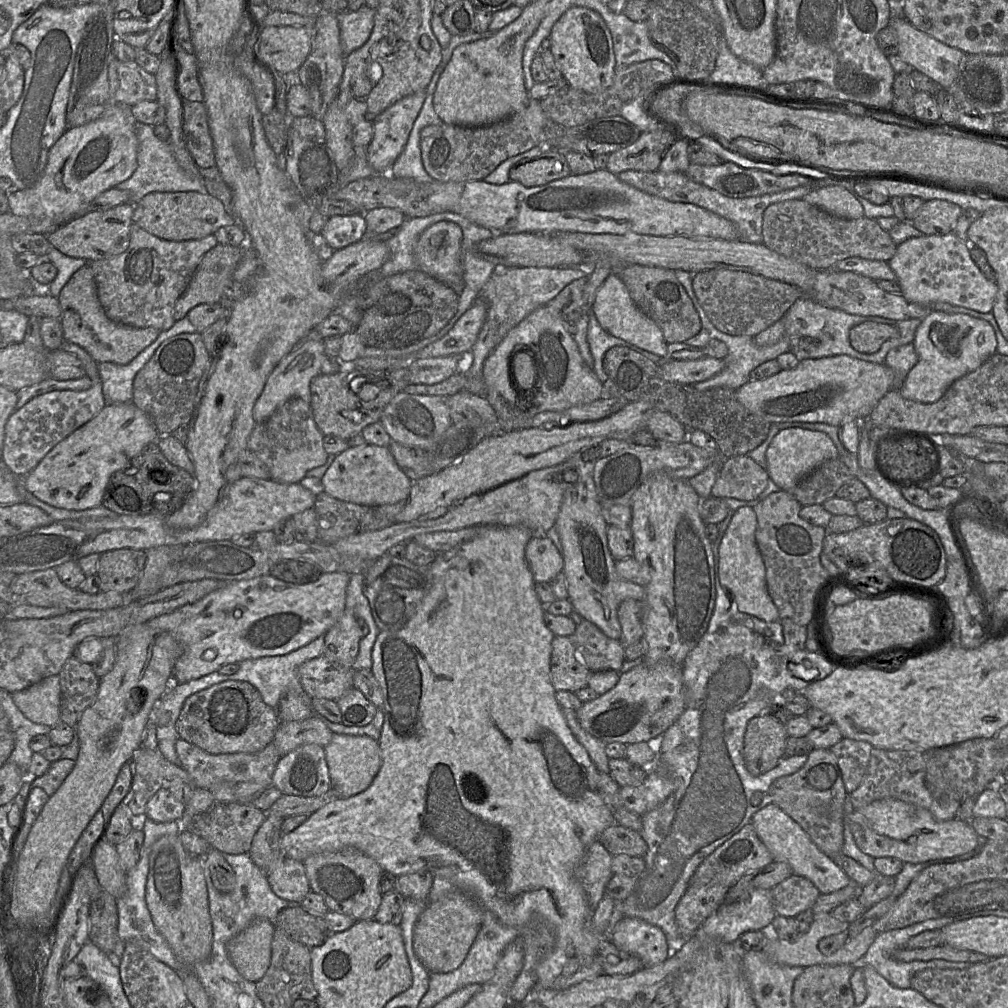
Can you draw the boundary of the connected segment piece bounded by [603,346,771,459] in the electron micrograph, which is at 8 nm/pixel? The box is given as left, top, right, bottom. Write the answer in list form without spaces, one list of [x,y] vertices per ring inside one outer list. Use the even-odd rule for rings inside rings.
[[[624,346],[609,349],[605,353],[603,367],[608,377],[618,386],[619,394],[629,403],[649,402],[655,409],[670,414],[687,430],[705,432],[716,441],[717,450],[723,459],[746,455],[767,438],[771,423],[740,404],[733,389],[716,387],[699,391],[693,385],[666,381],[661,375],[659,365]]]

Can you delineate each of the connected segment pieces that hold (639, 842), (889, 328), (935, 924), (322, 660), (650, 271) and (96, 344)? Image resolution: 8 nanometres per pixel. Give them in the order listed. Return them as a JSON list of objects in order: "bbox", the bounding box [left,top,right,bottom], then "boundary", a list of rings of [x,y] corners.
[{"bbox":[598,824,647,858],"boundary":[[[613,824],[607,827],[598,837],[603,847],[612,855],[627,855],[643,858],[647,845],[639,832]]]},{"bbox":[849,322,899,354],"boundary":[[[863,322],[850,329],[849,339],[855,350],[870,354],[878,351],[886,340],[898,335],[899,331],[893,325]]]},{"bbox":[857,917,971,989],"boundary":[[[947,917],[926,920],[920,923],[916,923],[905,928],[894,929],[886,931],[877,935],[873,943],[870,945],[866,954],[862,957],[857,966],[871,966],[875,971],[884,977],[891,985],[900,989],[911,988],[911,979],[919,971],[925,969],[965,969],[968,968],[971,964],[969,962],[951,962],[946,960],[930,960],[930,961],[911,961],[903,962],[898,961],[892,958],[892,953],[897,949],[905,949],[907,942],[910,938],[925,932],[925,931],[940,931],[945,926],[955,922],[956,919]]]},{"bbox":[298,656,354,701],"boundary":[[[324,656],[304,662],[298,671],[302,688],[311,698],[336,701],[353,687],[354,668],[339,667]]]},{"bbox":[614,265,700,344],"boundary":[[[626,265],[619,273],[614,274],[621,278],[635,305],[661,329],[667,344],[685,343],[700,332],[699,314],[673,270]]]},{"bbox":[57,265,161,364],"boundary":[[[89,265],[82,266],[71,276],[57,299],[61,307],[60,321],[64,340],[83,348],[96,363],[128,364],[161,333],[152,327],[135,328],[109,319],[99,301],[93,272]]]}]

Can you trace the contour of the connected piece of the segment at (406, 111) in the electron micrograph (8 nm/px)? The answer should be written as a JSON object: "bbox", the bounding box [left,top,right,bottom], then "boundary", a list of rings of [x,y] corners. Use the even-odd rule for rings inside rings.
{"bbox":[366,90,426,174],"boundary":[[[426,90],[405,96],[381,112],[373,122],[374,132],[366,147],[367,161],[375,174],[386,174],[403,151],[409,133],[426,98]]]}

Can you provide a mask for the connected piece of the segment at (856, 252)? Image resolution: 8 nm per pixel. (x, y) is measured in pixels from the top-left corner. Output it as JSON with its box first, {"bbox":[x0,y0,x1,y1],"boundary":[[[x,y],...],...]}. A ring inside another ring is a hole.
{"bbox":[763,200,898,270],"boundary":[[[787,200],[768,206],[763,215],[763,245],[787,258],[798,261],[815,270],[832,269],[834,264],[849,257],[888,262],[896,253],[898,245],[876,220],[866,218],[843,219],[802,200]]]}

